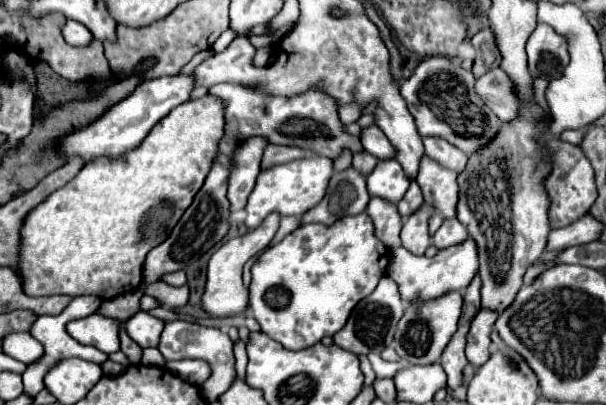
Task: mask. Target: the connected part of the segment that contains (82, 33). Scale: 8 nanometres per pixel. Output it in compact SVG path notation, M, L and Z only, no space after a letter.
M65 20L63 24L63 36L69 44L73 46L79 46L79 44L85 44L93 34L87 30L87 26L75 22L75 20Z

